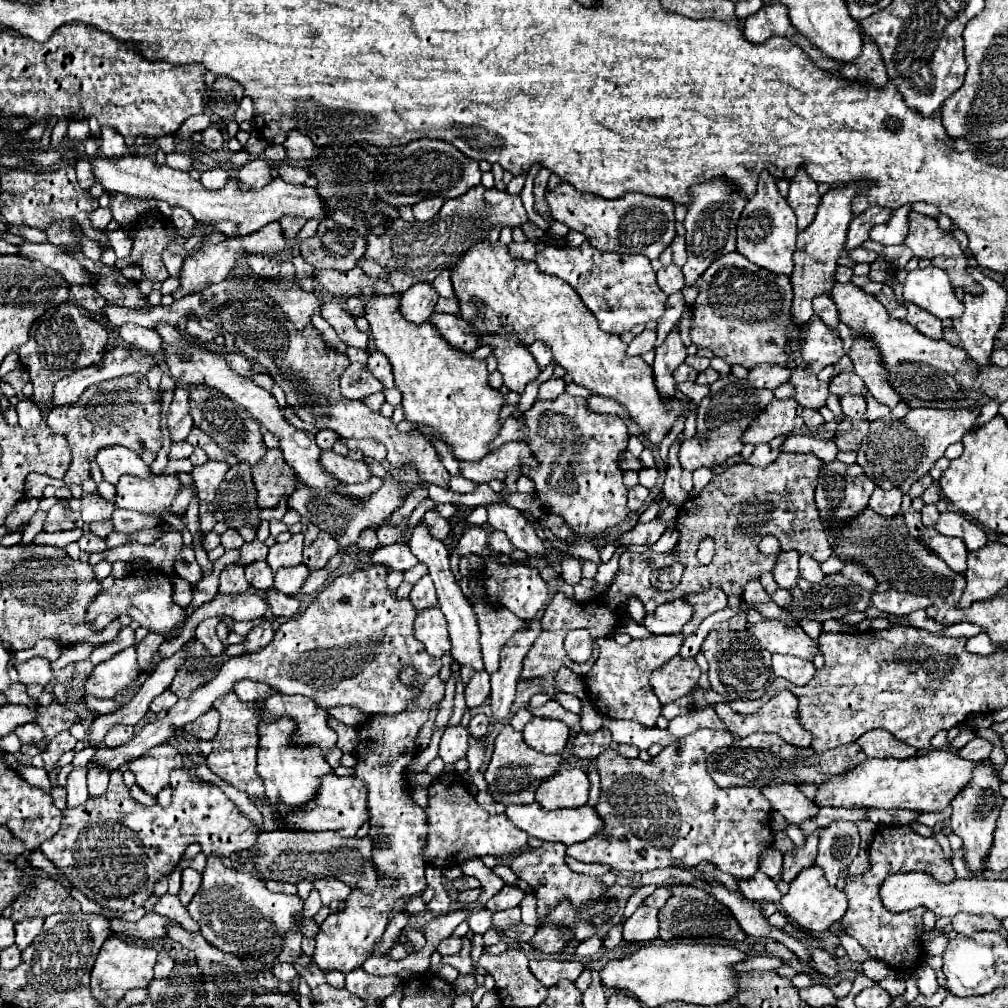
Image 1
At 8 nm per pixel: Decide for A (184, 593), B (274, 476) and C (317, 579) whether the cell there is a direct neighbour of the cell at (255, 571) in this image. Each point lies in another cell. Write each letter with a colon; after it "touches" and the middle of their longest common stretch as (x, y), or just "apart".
A: apart
B: apart
C: apart

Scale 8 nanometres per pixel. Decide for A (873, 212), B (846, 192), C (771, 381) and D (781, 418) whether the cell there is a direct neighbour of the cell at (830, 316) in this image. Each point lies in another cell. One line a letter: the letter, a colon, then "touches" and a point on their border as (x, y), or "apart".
A: apart
B: touches (813, 298)
C: apart
D: apart

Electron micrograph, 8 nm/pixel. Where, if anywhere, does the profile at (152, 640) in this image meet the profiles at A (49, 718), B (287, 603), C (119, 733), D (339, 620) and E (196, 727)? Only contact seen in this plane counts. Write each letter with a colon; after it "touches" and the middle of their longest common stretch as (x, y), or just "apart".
A: apart
B: apart
C: apart
D: apart
E: apart

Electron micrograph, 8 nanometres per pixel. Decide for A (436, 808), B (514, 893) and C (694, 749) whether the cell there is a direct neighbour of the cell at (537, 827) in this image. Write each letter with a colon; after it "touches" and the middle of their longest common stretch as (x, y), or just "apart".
A: touches (515, 825)
B: apart
C: touches (595, 834)

